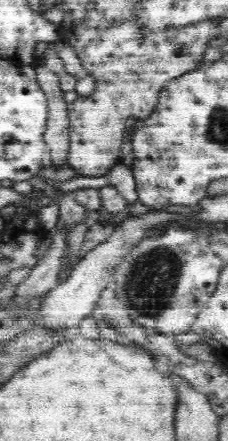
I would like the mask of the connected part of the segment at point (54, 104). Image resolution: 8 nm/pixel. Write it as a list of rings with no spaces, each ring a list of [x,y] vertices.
[[[41,61],[36,69],[36,77],[48,101],[48,117],[44,133],[47,160],[60,168],[67,164],[70,142],[66,93],[62,91],[60,75],[50,71]]]

